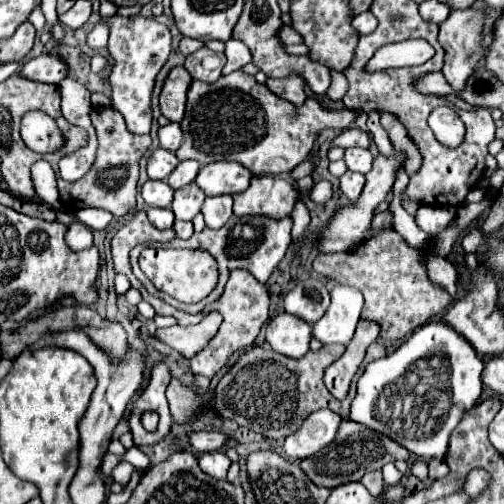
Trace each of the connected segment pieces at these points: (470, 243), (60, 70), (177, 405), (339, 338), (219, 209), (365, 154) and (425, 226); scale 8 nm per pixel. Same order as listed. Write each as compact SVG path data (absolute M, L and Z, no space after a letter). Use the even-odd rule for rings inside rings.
M469 229L467 231L467 235L463 237L463 241L461 241L461 247L463 247L463 251L465 253L475 253L475 249L483 243L483 233L481 233L481 229Z
M39 55L39 57L31 59L31 61L27 61L21 67L21 73L27 79L33 79L33 81L59 85L59 81L67 73L67 65L65 65L65 61L61 57L55 57L55 55Z
M173 379L171 385L167 387L167 399L169 399L171 415L177 423L189 421L201 407L201 403L205 403L203 397L193 393L189 387L183 387L177 379Z
M335 285L331 291L331 305L327 313L313 325L313 337L327 345L331 343L347 345L353 339L361 307L363 307L361 291L347 285Z
M217 195L217 197L207 197L203 203L203 217L207 227L219 229L223 227L229 217L233 215L233 197L231 195Z
M349 147L349 149L345 149L343 161L345 161L345 165L347 165L349 171L367 173L371 169L373 155L367 149L361 149L361 147Z
M419 207L419 211L415 213L417 225L429 235L437 235L443 229L447 229L453 217L455 217L455 207Z

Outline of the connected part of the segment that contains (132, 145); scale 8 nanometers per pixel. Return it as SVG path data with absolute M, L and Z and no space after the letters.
M95 107L91 111L91 121L95 125L97 137L99 137L99 151L93 169L79 181L65 181L59 179L59 193L61 201L69 209L81 209L81 207L99 207L113 213L113 217L123 217L135 207L135 195L137 195L137 179L139 179L139 161L145 155L145 151L151 145L149 135L133 135L127 131L123 115L113 107Z

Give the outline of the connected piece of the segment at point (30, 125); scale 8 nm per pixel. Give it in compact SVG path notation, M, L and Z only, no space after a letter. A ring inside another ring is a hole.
M27 111L21 119L21 139L35 153L55 153L65 145L65 137L55 119L43 111Z

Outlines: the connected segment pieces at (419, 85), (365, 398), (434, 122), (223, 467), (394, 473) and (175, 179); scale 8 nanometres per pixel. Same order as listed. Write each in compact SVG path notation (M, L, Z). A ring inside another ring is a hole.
M433 71L429 75L423 75L415 81L415 89L421 93L435 93L435 95L455 95L455 91L449 87L445 77L439 71Z
M429 321L391 355L365 367L347 419L391 437L415 457L445 457L451 431L481 395L481 371L483 359L449 323Z
M437 107L428 117L428 125L436 139L439 139L447 147L457 147L463 141L465 127L459 119L459 115L451 107Z
M213 451L199 457L199 467L203 469L203 473L207 473L213 479L225 479L231 467L231 461L225 455L225 451Z
M387 463L387 465L383 467L383 479L385 479L387 485L397 485L397 483L399 483L401 473L399 473L399 469L395 467L395 463Z
M181 161L177 165L177 169L167 177L167 183L173 187L173 189L181 189L189 183L195 181L197 177L197 171L199 171L199 163L193 163L193 161Z

